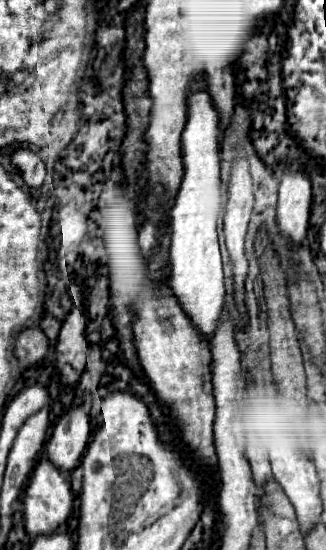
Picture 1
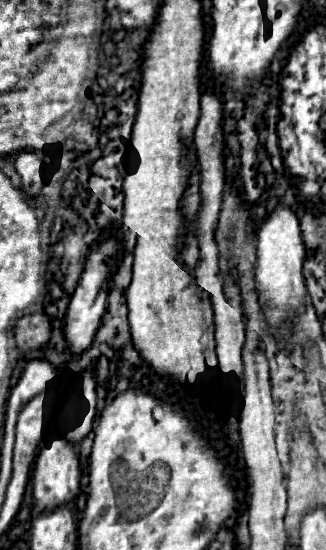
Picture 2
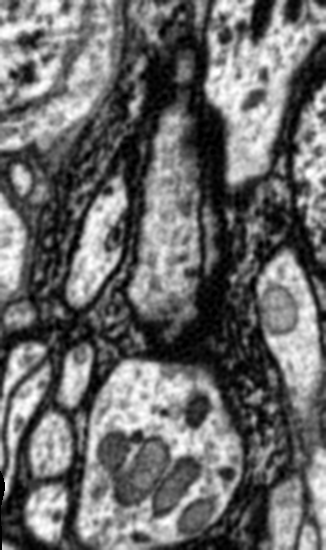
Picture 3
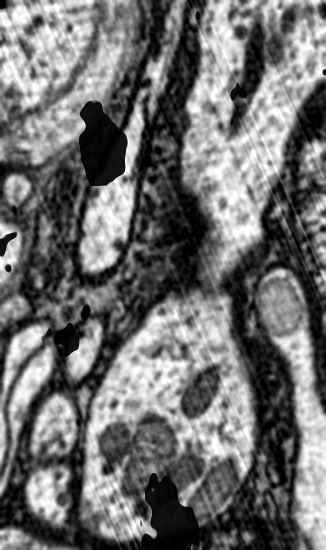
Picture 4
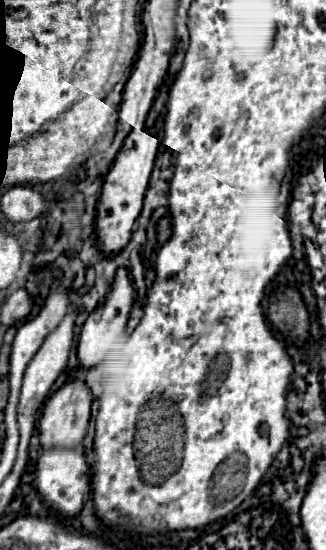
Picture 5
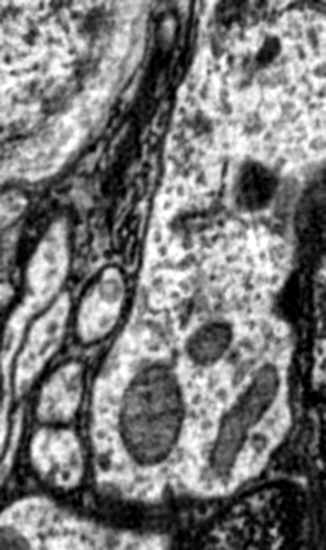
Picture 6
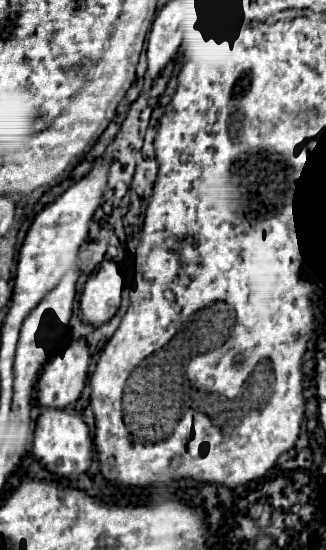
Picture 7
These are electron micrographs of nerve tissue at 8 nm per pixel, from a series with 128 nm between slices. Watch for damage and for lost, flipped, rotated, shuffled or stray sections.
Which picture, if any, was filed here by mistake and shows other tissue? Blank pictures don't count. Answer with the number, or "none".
none

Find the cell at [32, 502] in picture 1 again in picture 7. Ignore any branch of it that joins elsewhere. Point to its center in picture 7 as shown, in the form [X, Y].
[63, 380]

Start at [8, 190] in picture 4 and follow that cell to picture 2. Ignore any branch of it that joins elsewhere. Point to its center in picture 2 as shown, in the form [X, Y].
[29, 166]

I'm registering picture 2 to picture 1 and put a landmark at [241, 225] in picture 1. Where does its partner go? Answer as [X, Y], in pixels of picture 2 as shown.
[235, 230]

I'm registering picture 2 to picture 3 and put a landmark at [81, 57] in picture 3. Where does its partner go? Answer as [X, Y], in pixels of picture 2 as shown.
[73, 50]

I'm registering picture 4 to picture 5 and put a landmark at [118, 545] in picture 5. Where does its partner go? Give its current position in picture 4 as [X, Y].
[109, 540]

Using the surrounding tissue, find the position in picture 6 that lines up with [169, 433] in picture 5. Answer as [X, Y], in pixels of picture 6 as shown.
[160, 428]

